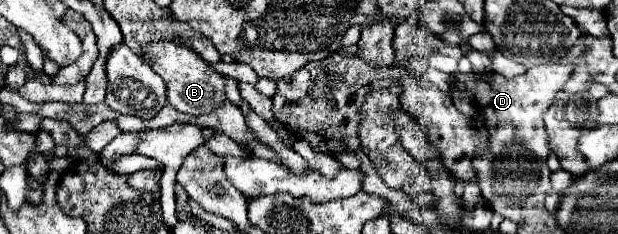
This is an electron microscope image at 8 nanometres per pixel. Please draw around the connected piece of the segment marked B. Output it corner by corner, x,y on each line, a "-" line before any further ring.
152,43
146,47
144,61
150,63
150,67
164,79
166,89
168,89
168,103
188,115
206,115
216,111
224,101
226,101
226,91
224,91
224,77
218,75
208,63
204,63
194,51
176,45
176,43

